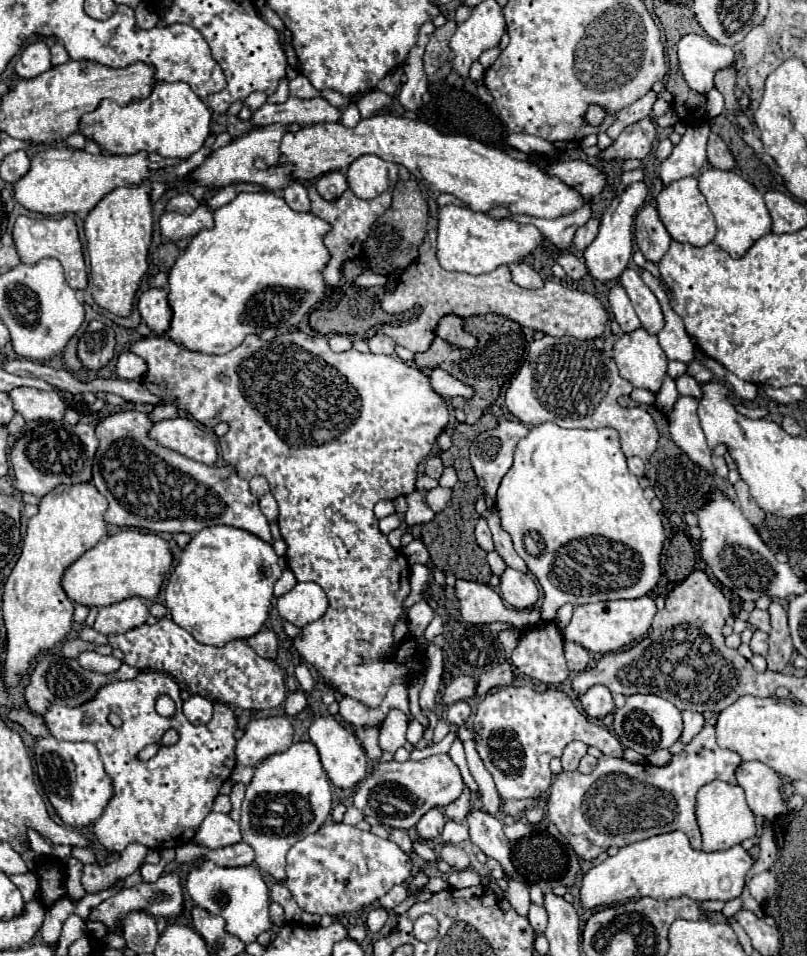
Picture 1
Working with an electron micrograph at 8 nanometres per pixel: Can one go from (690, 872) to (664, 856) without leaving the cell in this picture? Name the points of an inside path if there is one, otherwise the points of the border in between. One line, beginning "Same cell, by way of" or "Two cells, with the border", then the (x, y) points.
Same cell, by way of (674, 867)

